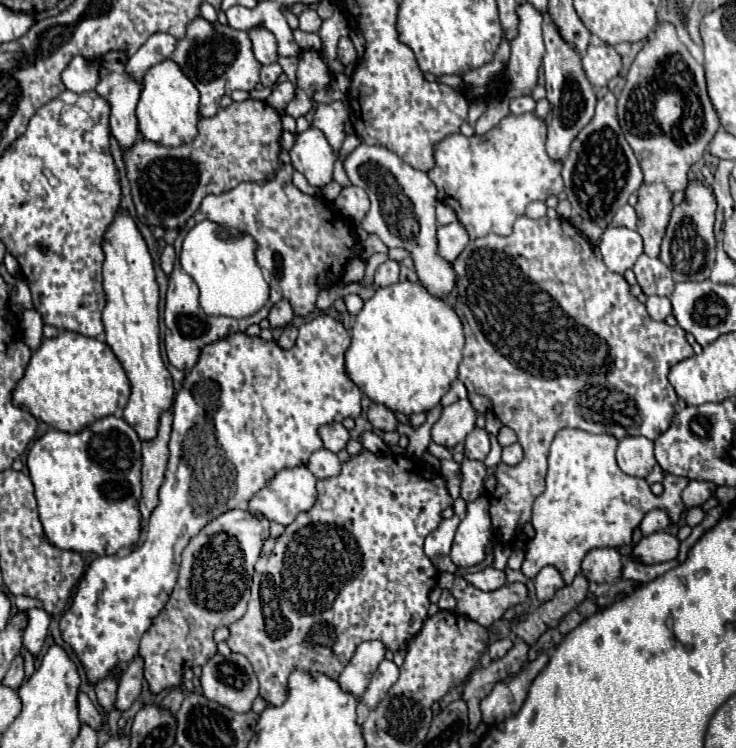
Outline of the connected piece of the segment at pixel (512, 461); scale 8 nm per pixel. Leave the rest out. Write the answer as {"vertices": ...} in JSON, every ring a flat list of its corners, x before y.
{"vertices":[[510,444,510,446,502,448,502,462,508,466,516,466,518,462,522,462,522,446]]}

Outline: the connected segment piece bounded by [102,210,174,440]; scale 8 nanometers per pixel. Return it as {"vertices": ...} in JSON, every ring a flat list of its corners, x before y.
{"vertices":[[120,210,102,236,104,260,104,296,106,306,102,310,106,344,116,358,132,386,130,400,124,408,124,420,134,426,140,440,156,436,156,418,170,408,174,398,172,376,166,370,160,356,160,330,158,330,158,284,150,250,134,222,134,218]]}

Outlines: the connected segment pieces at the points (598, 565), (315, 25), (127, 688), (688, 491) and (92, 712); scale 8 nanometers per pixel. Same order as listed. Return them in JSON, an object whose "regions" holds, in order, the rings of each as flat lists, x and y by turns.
{"regions":[[[594,548,582,562,582,574,590,582,612,584,622,576,622,556,616,548]],[[304,10,300,14,300,30,304,32,318,32,322,24,322,18,316,14,316,10]],[[136,656,122,672,120,682,118,682,118,698,116,698,116,708,118,710,128,710,132,702,140,696,142,692,142,680,144,680,144,662,140,656]],[[690,482,686,488,684,488,684,494,682,494,682,500,684,500,684,506,686,508,696,508,696,506,702,506,714,492,716,492,716,484,714,482]],[[78,692,78,716,82,724,88,724,94,730,102,728,102,714,94,706,94,702,88,698,88,694,84,692]]]}

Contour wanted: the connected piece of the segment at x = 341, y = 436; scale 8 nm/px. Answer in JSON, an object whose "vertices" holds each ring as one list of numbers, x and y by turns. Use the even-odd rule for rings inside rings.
{"vertices":[[332,422,328,426,322,426,320,428,320,436,322,436,322,442,324,442,324,448,330,450,330,452,340,452,342,448,346,448,348,440,350,440,350,434,348,430,338,424,338,422]]}

